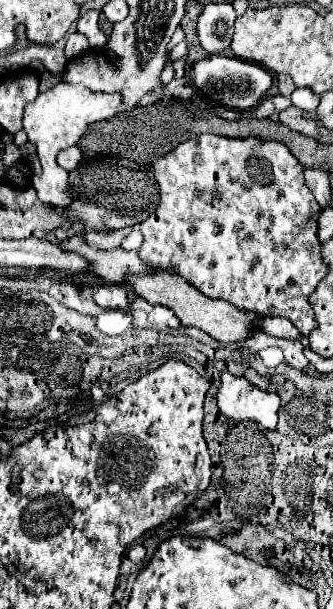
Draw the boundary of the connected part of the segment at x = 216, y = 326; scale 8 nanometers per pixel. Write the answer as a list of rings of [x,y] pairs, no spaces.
[[[154,270],[148,276],[130,276],[130,286],[134,288],[134,292],[138,296],[146,298],[150,304],[160,304],[160,306],[174,310],[174,314],[178,316],[182,326],[200,328],[202,332],[206,332],[210,338],[214,338],[218,342],[238,342],[238,340],[248,338],[248,334],[254,330],[254,320],[258,318],[252,312],[238,310],[236,306],[232,306],[224,300],[206,298],[202,292],[198,292],[194,286],[190,286],[184,278],[162,272],[162,270]]]

